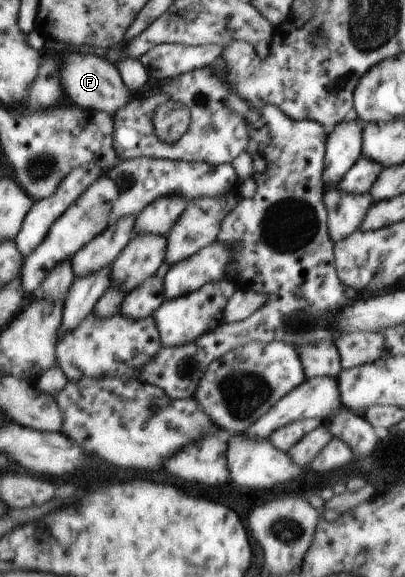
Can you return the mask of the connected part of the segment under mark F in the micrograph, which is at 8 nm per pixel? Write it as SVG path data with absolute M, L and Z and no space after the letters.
M71 51L67 53L69 61L65 63L65 93L69 101L79 104L85 109L105 111L114 116L121 107L125 107L131 101L132 91L127 87L124 79L119 75L116 67L106 56L99 57L91 53L80 53Z

